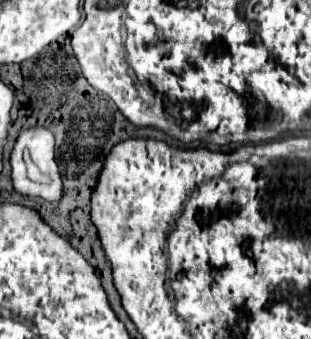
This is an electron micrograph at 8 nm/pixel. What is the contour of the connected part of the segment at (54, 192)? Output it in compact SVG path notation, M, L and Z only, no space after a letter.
M48 127L22 129L10 153L10 165L12 165L12 187L16 193L24 197L44 199L48 205L54 205L54 209L58 209L64 197L64 185L60 167L54 157L54 133Z

